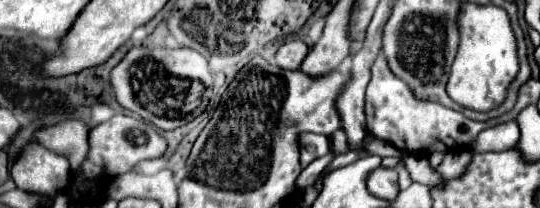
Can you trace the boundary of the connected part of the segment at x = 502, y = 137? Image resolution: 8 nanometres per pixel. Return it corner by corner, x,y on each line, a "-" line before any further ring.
506,122
506,124
498,124
496,128
488,128
484,132
478,134
476,142
470,144
472,152
502,152
502,150
510,150
518,144
520,138
520,130
516,122

